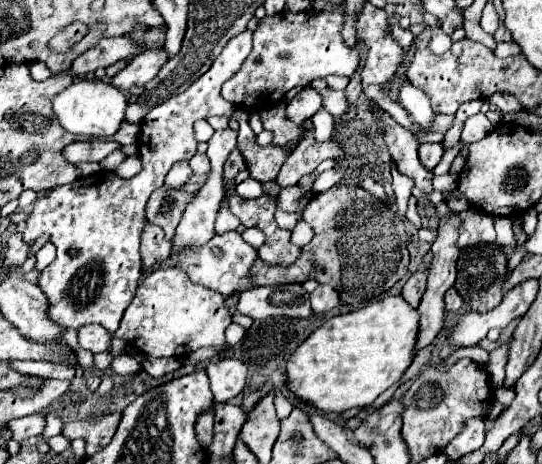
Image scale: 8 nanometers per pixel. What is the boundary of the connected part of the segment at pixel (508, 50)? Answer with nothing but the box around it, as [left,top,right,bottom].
[495,42,519,58]

